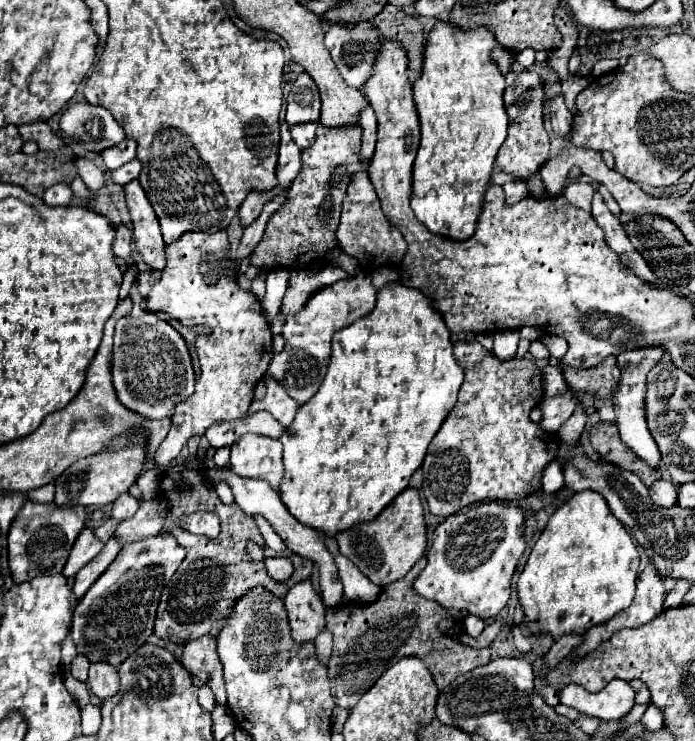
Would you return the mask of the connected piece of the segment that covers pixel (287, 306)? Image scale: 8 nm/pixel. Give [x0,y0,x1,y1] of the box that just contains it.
[280,265,350,315]

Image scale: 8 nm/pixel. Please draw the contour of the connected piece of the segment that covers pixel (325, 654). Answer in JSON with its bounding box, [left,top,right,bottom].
[314,629,332,665]

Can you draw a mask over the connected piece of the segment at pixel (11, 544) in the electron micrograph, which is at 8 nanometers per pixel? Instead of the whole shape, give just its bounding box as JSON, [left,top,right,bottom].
[8,499,86,583]

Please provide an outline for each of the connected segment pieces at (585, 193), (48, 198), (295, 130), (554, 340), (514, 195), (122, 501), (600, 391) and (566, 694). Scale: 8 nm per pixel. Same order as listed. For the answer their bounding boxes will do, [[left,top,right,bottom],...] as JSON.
[[564,181,594,211],[42,183,72,207],[290,123,316,149],[540,335,568,359],[504,179,528,205],[112,493,140,521],[564,357,620,399],[560,679,634,721]]

